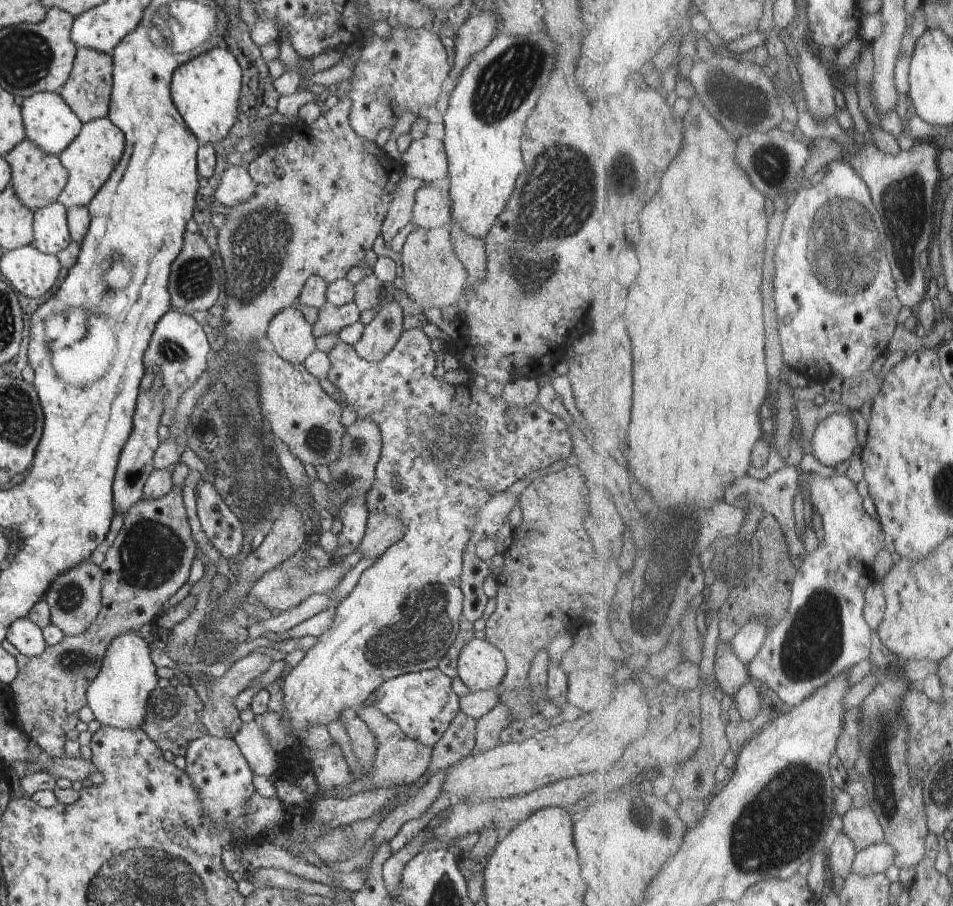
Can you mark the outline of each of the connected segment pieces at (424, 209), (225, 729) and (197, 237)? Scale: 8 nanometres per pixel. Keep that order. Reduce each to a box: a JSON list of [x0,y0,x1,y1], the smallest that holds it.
[[412,183,451,230],[201,652,270,738],[167,232,222,315]]

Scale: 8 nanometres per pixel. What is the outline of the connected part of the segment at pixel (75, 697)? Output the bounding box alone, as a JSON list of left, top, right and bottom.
[16,490,197,762]

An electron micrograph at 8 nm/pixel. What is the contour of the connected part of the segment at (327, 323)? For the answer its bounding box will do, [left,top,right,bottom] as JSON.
[313,302,361,336]

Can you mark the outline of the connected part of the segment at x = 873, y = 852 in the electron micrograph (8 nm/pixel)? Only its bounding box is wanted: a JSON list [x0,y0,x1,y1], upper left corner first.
[854,843,898,876]

